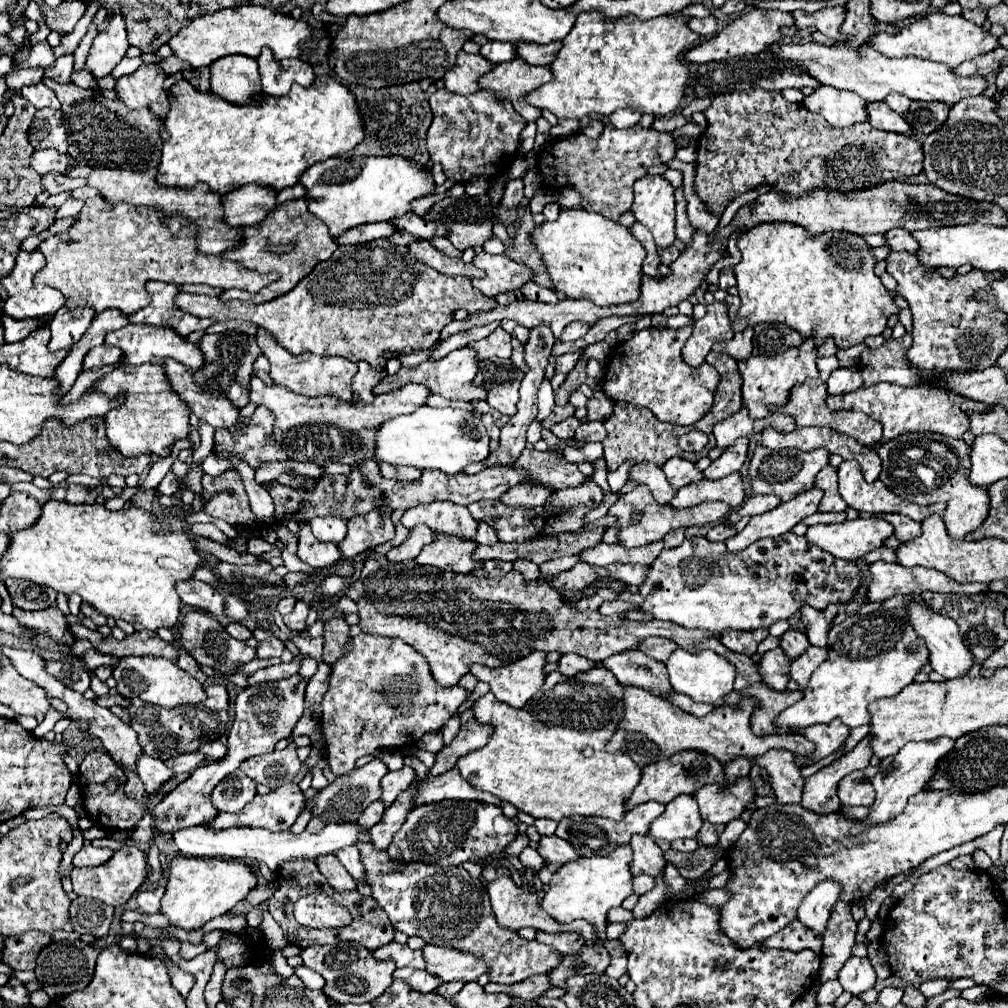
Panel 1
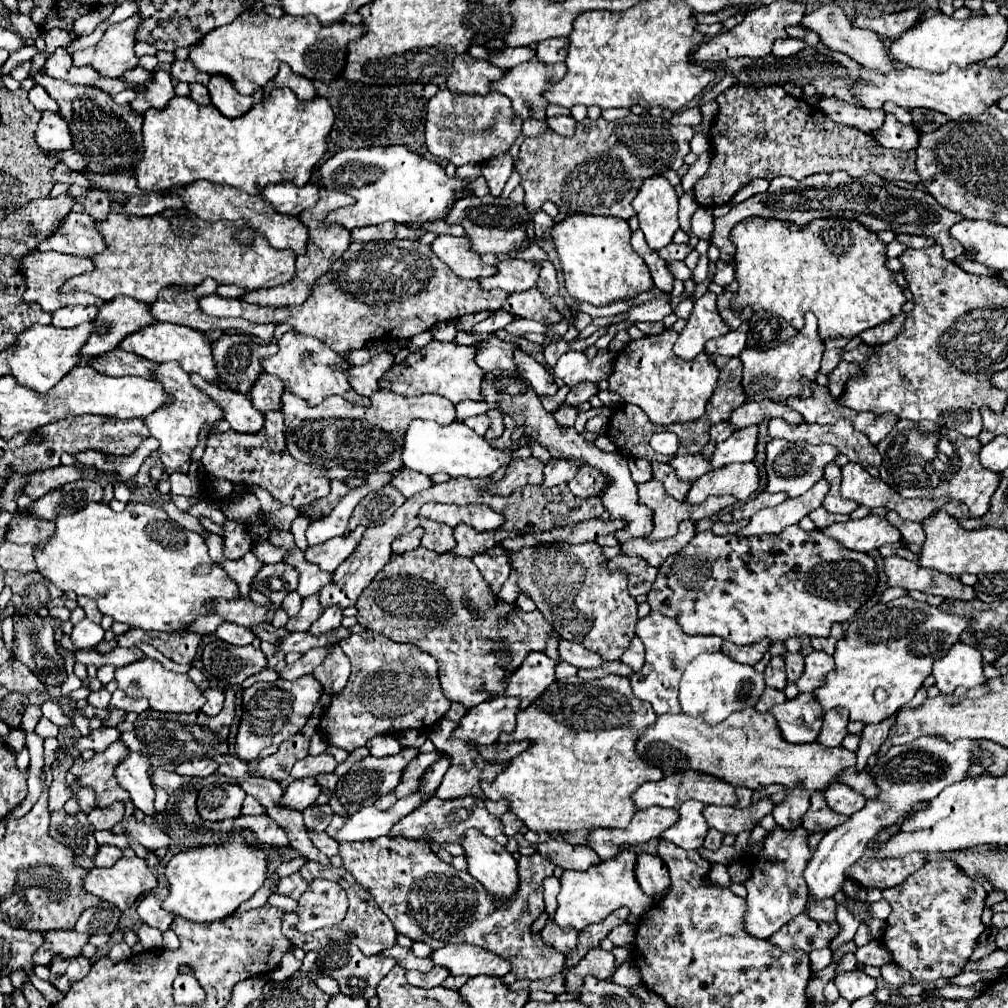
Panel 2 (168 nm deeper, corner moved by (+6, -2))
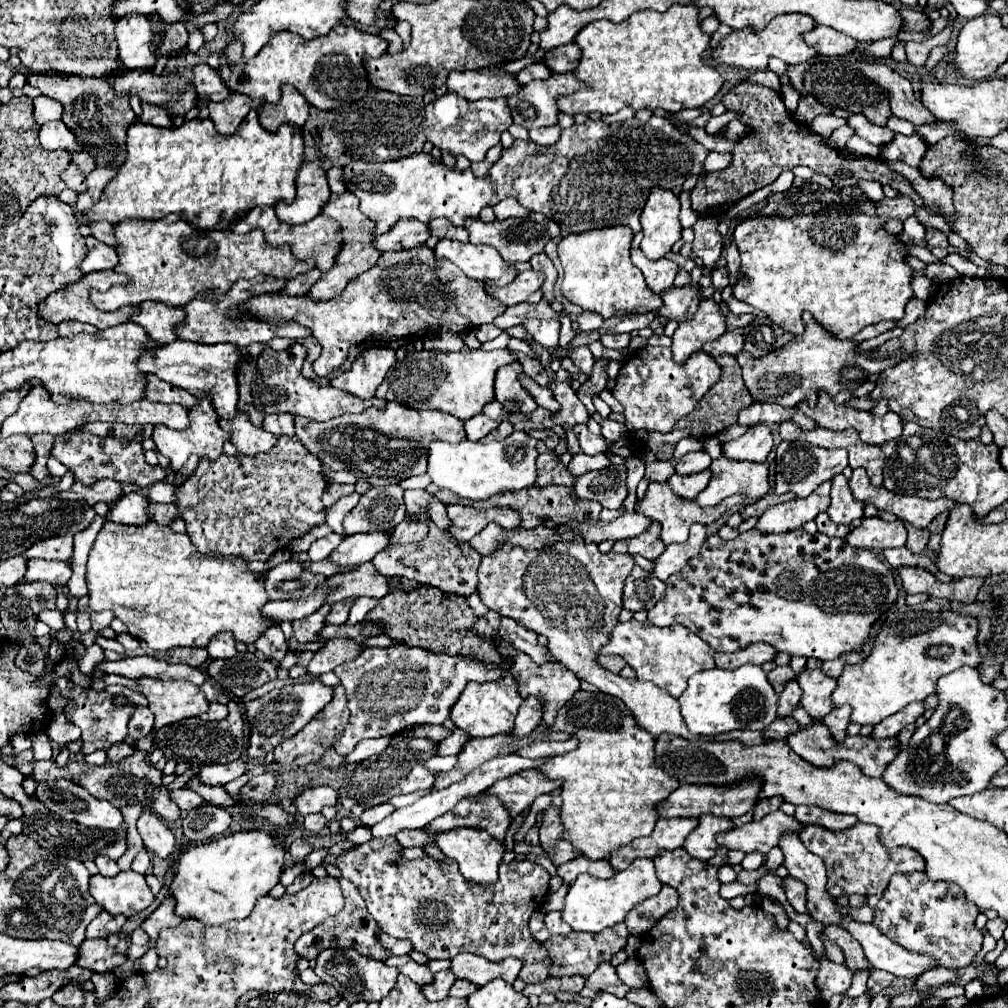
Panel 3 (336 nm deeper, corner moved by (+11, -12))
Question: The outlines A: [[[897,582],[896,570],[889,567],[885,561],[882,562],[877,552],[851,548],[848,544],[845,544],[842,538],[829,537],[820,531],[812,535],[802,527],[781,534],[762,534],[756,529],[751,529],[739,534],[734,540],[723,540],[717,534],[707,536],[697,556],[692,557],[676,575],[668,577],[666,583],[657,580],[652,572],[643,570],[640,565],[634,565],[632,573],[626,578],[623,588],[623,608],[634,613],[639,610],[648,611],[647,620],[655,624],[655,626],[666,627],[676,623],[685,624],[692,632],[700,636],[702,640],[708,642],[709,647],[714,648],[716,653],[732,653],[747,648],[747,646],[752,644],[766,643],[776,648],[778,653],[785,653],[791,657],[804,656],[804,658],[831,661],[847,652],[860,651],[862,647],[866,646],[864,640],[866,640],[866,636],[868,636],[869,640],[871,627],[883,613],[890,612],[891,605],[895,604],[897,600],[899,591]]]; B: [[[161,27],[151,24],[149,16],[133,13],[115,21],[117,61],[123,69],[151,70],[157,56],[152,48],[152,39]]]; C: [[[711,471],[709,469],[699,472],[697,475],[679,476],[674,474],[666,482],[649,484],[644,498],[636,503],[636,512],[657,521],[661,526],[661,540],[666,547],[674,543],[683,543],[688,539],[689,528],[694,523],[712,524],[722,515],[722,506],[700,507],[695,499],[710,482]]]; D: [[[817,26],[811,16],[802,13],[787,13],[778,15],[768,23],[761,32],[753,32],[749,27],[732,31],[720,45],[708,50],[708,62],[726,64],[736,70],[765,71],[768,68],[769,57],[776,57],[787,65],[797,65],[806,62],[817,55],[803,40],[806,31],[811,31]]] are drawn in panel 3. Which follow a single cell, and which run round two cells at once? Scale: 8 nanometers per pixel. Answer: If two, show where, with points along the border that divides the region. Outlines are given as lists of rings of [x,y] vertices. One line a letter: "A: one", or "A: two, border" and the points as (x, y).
A: two, border (665, 583), (662, 597), (646, 610)
B: one
C: two, border (667, 482), (667, 485), (678, 496), (694, 500)
D: one

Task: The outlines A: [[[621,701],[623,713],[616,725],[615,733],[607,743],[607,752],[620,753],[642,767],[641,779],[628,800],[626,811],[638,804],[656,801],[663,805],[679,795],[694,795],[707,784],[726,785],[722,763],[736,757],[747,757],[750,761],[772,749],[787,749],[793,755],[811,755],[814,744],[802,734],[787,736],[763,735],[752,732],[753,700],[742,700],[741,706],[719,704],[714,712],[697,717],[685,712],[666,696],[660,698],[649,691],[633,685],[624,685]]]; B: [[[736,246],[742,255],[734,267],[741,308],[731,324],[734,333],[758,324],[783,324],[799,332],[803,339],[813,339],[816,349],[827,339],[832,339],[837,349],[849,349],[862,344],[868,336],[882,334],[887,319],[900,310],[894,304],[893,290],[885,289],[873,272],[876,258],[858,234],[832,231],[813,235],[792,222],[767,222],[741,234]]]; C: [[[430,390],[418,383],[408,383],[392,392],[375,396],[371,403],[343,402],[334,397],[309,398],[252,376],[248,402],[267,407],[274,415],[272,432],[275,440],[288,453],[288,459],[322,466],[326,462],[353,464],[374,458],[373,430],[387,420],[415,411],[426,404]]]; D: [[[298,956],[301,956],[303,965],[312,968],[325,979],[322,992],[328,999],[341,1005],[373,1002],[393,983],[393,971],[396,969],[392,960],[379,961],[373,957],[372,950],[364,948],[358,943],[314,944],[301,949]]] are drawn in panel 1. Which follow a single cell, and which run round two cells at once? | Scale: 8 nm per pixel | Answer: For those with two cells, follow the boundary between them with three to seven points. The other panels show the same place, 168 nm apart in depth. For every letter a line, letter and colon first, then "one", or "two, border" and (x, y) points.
A: two, border (722, 762), (705, 751), (682, 749), (664, 759), (655, 760), (641, 766)
B: one
C: one
D: one

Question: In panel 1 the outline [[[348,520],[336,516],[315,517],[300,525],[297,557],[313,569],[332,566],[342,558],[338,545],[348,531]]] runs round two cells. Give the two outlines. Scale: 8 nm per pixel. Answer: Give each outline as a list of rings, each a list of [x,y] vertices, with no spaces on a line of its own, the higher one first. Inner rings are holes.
[[[336,516],[315,517],[310,520],[310,527],[318,543],[336,543],[344,540],[348,531],[348,520]]]
[[[310,521],[302,523],[298,531],[297,557],[313,569],[323,569],[332,566],[342,558],[336,543],[318,543],[313,536]]]

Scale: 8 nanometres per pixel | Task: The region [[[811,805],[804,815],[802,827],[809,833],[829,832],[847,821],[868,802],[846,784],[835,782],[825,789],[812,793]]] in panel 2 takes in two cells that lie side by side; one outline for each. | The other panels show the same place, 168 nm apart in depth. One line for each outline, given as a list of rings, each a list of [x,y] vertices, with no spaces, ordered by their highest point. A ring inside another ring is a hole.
[[[835,782],[822,791],[822,797],[834,813],[848,817],[863,809],[865,803],[868,802],[864,797],[861,797],[861,794],[839,782]]]
[[[822,791],[812,793],[811,805],[808,813],[804,815],[802,827],[805,827],[809,833],[829,832],[832,828],[836,828],[847,821],[848,816],[836,814],[826,805]]]

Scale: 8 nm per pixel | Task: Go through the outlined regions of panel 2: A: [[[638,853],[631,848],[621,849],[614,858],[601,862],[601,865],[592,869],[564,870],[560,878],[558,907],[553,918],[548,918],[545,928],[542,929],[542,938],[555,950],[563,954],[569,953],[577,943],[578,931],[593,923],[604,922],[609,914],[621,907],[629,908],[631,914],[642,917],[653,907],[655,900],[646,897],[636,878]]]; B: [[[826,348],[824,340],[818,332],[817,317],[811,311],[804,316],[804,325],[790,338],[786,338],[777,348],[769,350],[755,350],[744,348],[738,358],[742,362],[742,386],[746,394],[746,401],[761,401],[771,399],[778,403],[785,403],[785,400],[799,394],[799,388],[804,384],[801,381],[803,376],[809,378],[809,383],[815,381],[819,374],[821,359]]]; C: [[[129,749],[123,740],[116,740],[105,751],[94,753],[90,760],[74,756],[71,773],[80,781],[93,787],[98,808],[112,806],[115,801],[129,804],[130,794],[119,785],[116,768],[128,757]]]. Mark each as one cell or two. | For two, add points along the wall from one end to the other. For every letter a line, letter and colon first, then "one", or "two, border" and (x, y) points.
A: two, border (554, 917), (554, 921), (558, 925), (562, 927), (571, 926), (577, 931)
B: one
C: one

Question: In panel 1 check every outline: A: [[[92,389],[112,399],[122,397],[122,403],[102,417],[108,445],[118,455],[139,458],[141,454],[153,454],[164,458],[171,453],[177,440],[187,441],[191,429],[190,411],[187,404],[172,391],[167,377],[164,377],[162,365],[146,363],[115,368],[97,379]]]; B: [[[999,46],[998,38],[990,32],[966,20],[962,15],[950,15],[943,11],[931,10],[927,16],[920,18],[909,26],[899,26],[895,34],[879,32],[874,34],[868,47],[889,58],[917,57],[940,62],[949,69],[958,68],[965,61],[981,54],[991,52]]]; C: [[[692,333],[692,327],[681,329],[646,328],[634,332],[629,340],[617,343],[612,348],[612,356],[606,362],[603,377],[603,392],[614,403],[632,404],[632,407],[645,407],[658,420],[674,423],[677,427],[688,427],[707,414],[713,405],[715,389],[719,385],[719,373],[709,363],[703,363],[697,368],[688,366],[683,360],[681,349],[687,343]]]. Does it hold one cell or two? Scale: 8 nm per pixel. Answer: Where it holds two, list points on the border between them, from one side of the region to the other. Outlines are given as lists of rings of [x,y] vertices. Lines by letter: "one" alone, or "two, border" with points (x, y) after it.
A: one
B: one
C: one

